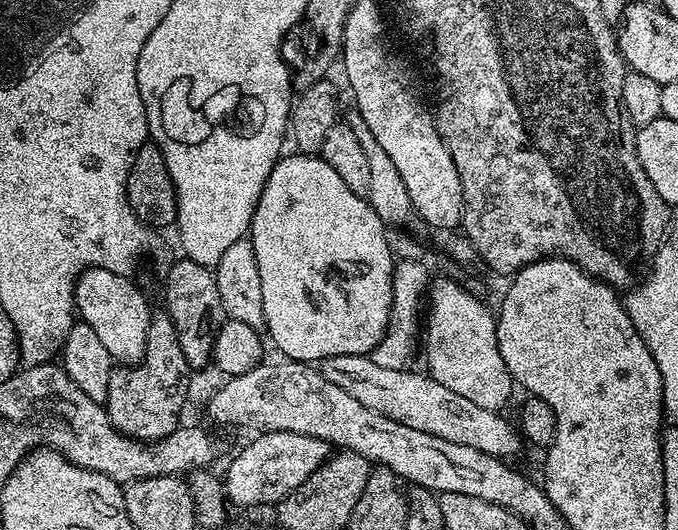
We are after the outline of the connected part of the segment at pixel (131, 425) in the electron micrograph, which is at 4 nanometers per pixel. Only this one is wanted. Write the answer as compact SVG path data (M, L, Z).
M153 311L143 360L131 366L117 367L110 374L110 390L106 401L110 422L123 436L129 436L132 440L153 442L166 438L181 423L180 411L183 410L184 399L188 396L188 375L190 369L182 354L182 346L178 346L174 322L168 317L167 311Z

